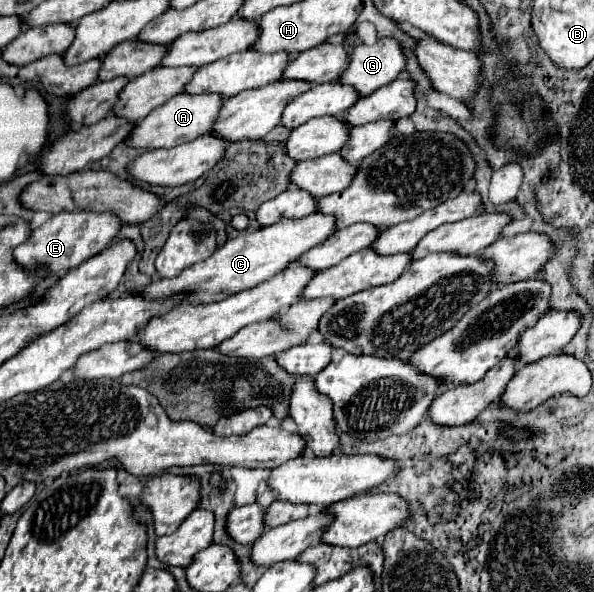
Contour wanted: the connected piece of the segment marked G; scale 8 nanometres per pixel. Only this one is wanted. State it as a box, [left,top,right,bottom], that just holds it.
[338,39,404,97]

